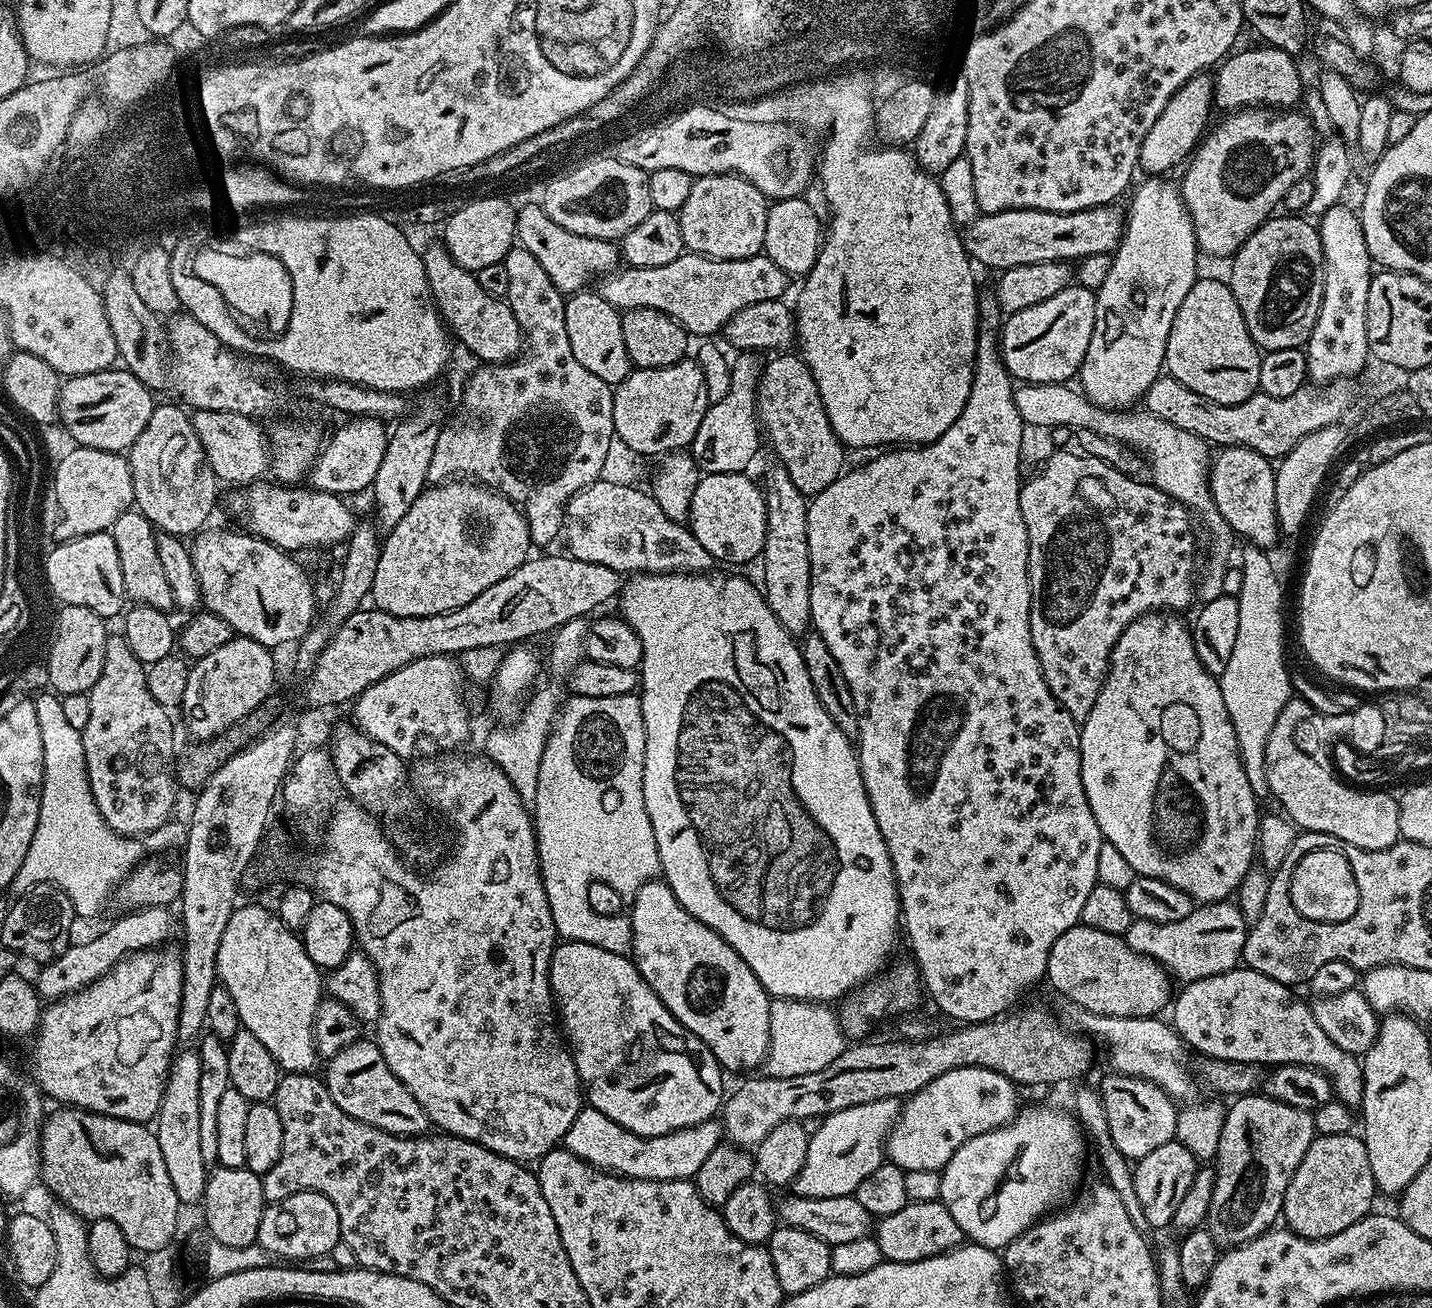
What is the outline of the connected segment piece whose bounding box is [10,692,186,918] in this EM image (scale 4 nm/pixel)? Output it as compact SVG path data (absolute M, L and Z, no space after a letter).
M52 692L37 695L35 701L38 731L42 733L44 785L40 791L38 826L10 888L19 894L28 892L36 884L53 884L70 898L77 917L96 916L141 860L167 853L164 852L167 848L179 845L185 839L186 828L183 823L169 822L143 839L113 832L106 818L102 818L90 790L82 732L74 730L73 724L66 719L59 695Z

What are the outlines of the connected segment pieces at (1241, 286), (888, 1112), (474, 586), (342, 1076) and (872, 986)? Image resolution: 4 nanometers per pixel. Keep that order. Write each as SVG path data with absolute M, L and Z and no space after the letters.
M1276 214L1265 220L1258 230L1254 230L1254 234L1250 234L1247 242L1231 257L1232 273L1226 276L1242 310L1242 318L1246 318L1246 326L1253 342L1257 348L1269 352L1304 348L1312 336L1314 322L1318 322L1324 297L1324 254L1319 227L1300 214L1280 215Z
M882 1098L878 1102L866 1102L862 1106L850 1106L846 1110L838 1110L834 1114L823 1117L811 1129L806 1150L806 1162L802 1170L792 1181L790 1188L797 1196L806 1198L842 1198L856 1193L858 1186L862 1186L862 1178L874 1174L880 1164L886 1160L886 1141L888 1133L900 1117L902 1107L900 1100L894 1098Z
M464 478L428 486L414 506L406 510L406 518L402 518L402 522L383 537L370 600L376 603L373 605L379 611L406 618L453 612L466 606L466 602L474 602L482 590L490 590L494 582L502 582L502 578L522 566L529 559L528 548L532 547L524 513L499 492Z
M371 1039L355 1040L346 1046L346 1050L334 1054L334 1058L327 1061L326 1068L330 1098L334 1098L336 1105L350 1118L395 1136L419 1136L429 1131L426 1110L418 1106L414 1094L410 1094L410 1090L406 1090L406 1086L402 1086L400 1079L392 1073L390 1066L386 1066L382 1050Z
M905 958L895 964L889 963L879 974L867 980L860 987L855 988L853 992L843 997L842 1003L838 1008L838 1019L840 1028L845 1037L864 1038L868 1031L875 1024L880 1024L883 1020L888 1020L891 1016L895 1018L904 1018L920 1004L922 1000L922 981L919 971L911 959Z

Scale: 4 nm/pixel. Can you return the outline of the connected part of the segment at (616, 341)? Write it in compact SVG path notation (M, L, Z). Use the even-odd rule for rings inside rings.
M596 290L573 292L564 302L566 334L570 337L574 358L578 358L590 374L613 386L621 384L634 371L630 354L626 354L626 344L622 342L621 315L621 309L610 306L610 302L606 302L606 298L602 298Z

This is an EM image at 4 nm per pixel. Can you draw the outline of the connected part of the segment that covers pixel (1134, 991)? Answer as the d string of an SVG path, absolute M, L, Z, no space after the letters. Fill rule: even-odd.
M1079 923L1066 930L1050 950L1047 983L1075 1007L1106 1017L1155 1017L1169 1007L1174 996L1173 977L1164 967L1130 950L1121 935ZM1169 999L1169 1000L1168 1000Z

